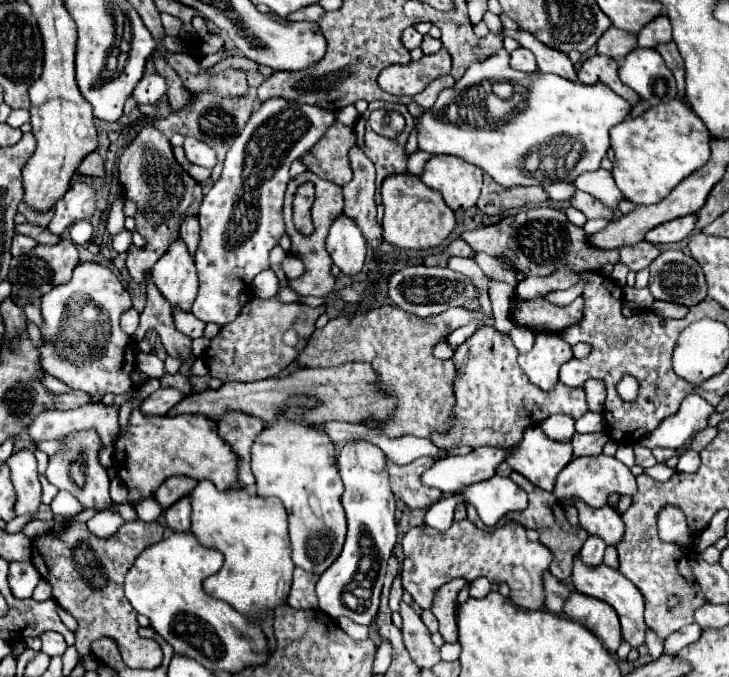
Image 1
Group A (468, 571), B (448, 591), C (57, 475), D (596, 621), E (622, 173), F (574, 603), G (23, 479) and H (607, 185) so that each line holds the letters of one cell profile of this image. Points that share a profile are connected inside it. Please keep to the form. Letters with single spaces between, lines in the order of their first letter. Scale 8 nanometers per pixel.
A
B
C
D F
E
G
H

